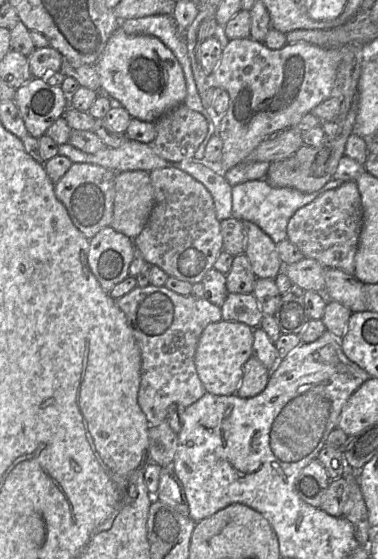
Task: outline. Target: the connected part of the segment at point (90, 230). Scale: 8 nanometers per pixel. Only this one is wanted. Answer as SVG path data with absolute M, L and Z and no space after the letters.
M72 163L54 185L56 198L65 206L73 224L88 240L103 228L110 227L115 199L115 175L116 173L99 165Z

